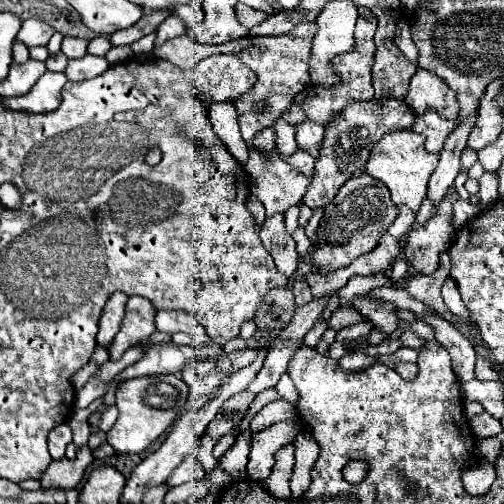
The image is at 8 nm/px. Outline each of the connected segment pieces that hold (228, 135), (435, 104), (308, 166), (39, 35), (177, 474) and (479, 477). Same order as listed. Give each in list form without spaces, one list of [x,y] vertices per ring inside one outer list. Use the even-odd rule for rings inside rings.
[[[215,103],[209,109],[209,119],[213,123],[215,133],[219,135],[221,141],[225,141],[225,145],[233,153],[233,157],[241,165],[245,165],[247,157],[249,157],[249,147],[239,133],[239,119],[237,119],[237,111],[233,107],[235,107],[233,103]]]
[[[417,69],[411,77],[405,101],[417,117],[421,117],[427,109],[435,109],[443,119],[457,119],[459,113],[455,93],[439,77],[435,77],[435,73],[427,73],[425,69]]]
[[[297,151],[297,153],[293,153],[291,157],[285,157],[285,161],[289,161],[291,165],[295,165],[295,169],[303,171],[303,175],[307,175],[307,177],[311,177],[311,175],[313,175],[313,169],[315,169],[315,159],[313,159],[309,153]]]
[[[27,19],[21,23],[21,29],[17,33],[17,39],[23,41],[27,47],[45,47],[47,41],[53,37],[51,25],[39,21],[39,19]]]
[[[187,455],[183,459],[183,463],[173,471],[173,475],[167,479],[167,487],[177,487],[177,485],[183,485],[183,483],[189,483],[189,481],[201,481],[205,477],[203,473],[203,467],[199,463],[199,459],[195,455]]]
[[[477,463],[463,473],[463,485],[471,495],[483,495],[495,481],[495,469],[491,463]]]

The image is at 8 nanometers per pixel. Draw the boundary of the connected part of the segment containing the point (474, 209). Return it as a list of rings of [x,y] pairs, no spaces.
[[[453,199],[453,225],[455,225],[455,229],[459,229],[467,219],[475,217],[479,211],[481,209],[477,205],[471,205],[461,199]]]

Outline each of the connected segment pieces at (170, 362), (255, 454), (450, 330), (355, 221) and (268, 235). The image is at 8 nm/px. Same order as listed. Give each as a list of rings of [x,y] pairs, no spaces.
[[[163,343],[163,345],[149,345],[145,355],[131,367],[127,367],[125,371],[121,371],[107,387],[105,393],[105,403],[113,405],[115,403],[115,391],[119,389],[119,385],[127,379],[133,377],[147,377],[147,375],[163,375],[163,373],[179,373],[183,371],[183,367],[187,365],[187,359],[181,351],[181,347],[177,347],[175,343]]]
[[[295,417],[295,419],[269,425],[261,431],[253,433],[247,475],[255,481],[265,481],[271,475],[275,451],[279,447],[291,443],[295,439],[295,433],[299,433],[299,431],[301,431],[301,425],[299,425],[299,419]]]
[[[415,315],[419,321],[431,323],[437,341],[449,351],[453,361],[453,371],[461,383],[475,379],[475,349],[449,321],[437,315]]]
[[[367,173],[351,177],[325,207],[321,225],[317,229],[317,249],[313,251],[313,265],[317,271],[325,275],[339,267],[347,267],[357,257],[369,253],[389,229],[391,221],[397,217],[397,211],[399,209],[391,205],[389,189],[381,181],[375,181]]]
[[[275,213],[275,217],[267,217],[259,235],[279,271],[287,278],[296,276],[298,270],[296,244],[285,229],[283,213]]]

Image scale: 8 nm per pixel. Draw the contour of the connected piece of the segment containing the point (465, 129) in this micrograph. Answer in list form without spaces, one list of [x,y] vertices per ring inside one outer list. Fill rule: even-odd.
[[[475,117],[459,123],[455,133],[451,133],[451,137],[447,139],[445,149],[439,153],[439,165],[433,171],[433,175],[429,179],[429,187],[427,187],[427,199],[433,205],[443,201],[443,197],[447,195],[449,187],[453,185],[453,181],[459,173],[459,167],[461,167],[459,157],[461,157],[461,151],[465,149],[465,143],[473,129],[473,123],[475,123]]]

